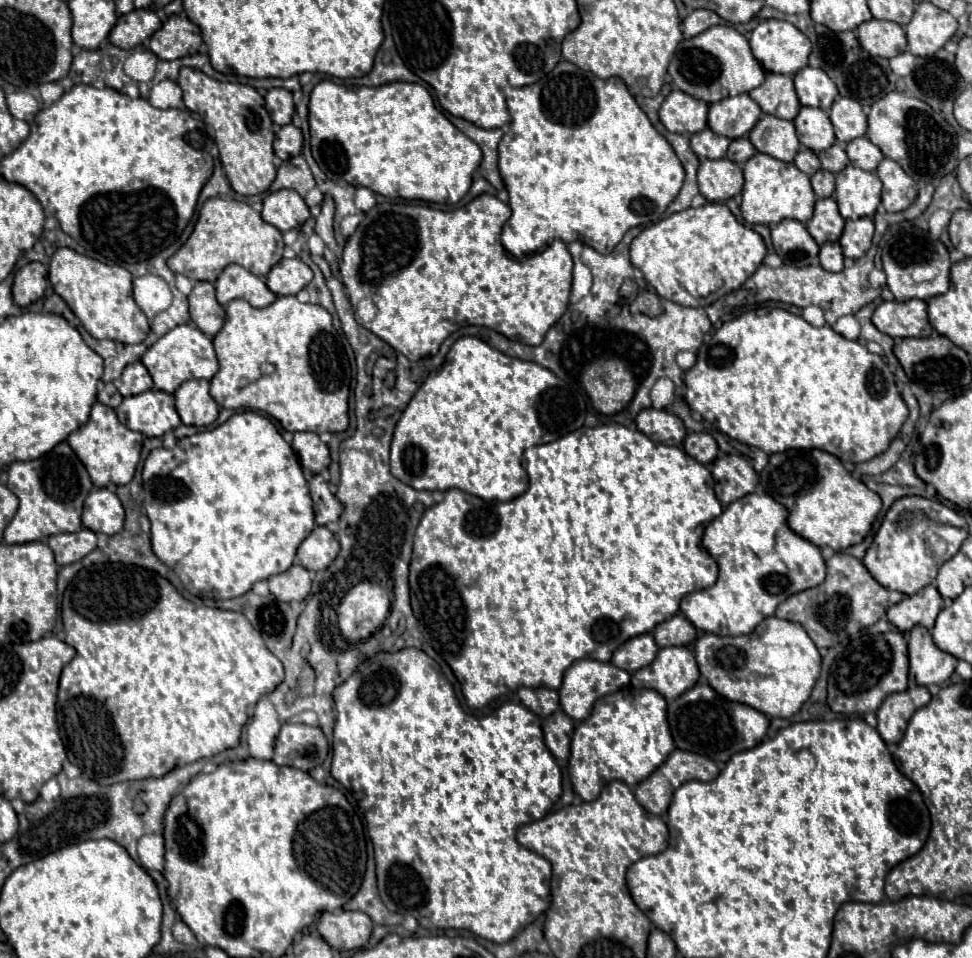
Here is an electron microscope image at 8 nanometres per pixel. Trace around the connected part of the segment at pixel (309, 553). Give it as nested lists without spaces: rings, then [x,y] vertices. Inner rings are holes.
[[[315,526],[315,530],[301,542],[297,550],[299,562],[307,570],[325,570],[339,554],[339,542],[335,540],[333,532],[329,532],[325,526]]]

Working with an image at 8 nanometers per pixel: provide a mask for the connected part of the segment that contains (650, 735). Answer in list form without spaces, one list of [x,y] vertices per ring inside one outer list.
[[[627,686],[615,694],[603,696],[595,702],[591,716],[577,724],[571,740],[569,776],[575,794],[591,802],[607,782],[621,780],[635,786],[657,770],[673,748],[675,744],[667,724],[667,704],[659,692]]]

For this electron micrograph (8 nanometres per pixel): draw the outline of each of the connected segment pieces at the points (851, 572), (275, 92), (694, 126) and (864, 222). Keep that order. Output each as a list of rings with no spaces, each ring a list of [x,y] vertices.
[[[837,552],[833,558],[827,560],[827,578],[817,588],[799,592],[791,596],[777,608],[777,618],[797,622],[805,628],[809,638],[817,644],[817,648],[831,648],[851,634],[857,634],[863,628],[873,626],[881,620],[889,606],[903,600],[901,592],[893,592],[883,588],[865,568],[861,560],[849,556],[845,552]]]
[[[271,88],[265,96],[265,108],[275,124],[279,124],[279,126],[289,124],[293,118],[293,112],[295,112],[291,92],[285,88]]]
[[[673,90],[661,104],[659,118],[669,132],[691,136],[707,126],[707,110],[709,106],[703,100],[695,100],[681,90]]]
[[[859,218],[859,220],[847,220],[843,236],[839,240],[839,244],[843,246],[843,254],[845,258],[857,260],[861,256],[865,256],[865,252],[871,246],[871,238],[873,238],[875,226],[871,218]]]

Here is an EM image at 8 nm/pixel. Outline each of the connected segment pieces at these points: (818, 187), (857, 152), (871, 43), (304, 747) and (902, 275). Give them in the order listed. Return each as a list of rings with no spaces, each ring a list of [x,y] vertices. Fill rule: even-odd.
[[[817,170],[811,176],[811,184],[813,184],[817,198],[827,198],[835,192],[835,174],[831,174],[827,170]]]
[[[865,136],[851,140],[847,144],[847,154],[849,154],[849,160],[853,166],[867,170],[867,172],[875,172],[879,162],[885,158],[883,152],[873,142],[869,142]]]
[[[869,20],[857,28],[861,46],[871,56],[893,58],[907,50],[907,38],[903,26],[889,20]]]
[[[285,722],[275,740],[273,762],[277,766],[291,766],[303,772],[311,772],[325,762],[327,754],[329,742],[321,728]]]
[[[893,226],[893,230],[889,232],[889,238],[881,250],[881,260],[883,260],[883,270],[887,274],[887,286],[889,290],[895,294],[895,300],[905,302],[911,298],[919,298],[919,300],[929,300],[933,296],[945,294],[949,290],[949,270],[951,270],[951,262],[949,262],[949,252],[947,248],[941,244],[941,240],[931,238],[929,232],[917,228],[917,226]],[[927,262],[939,268],[939,276],[933,282],[927,284],[917,284],[911,278],[911,272],[917,264]]]

